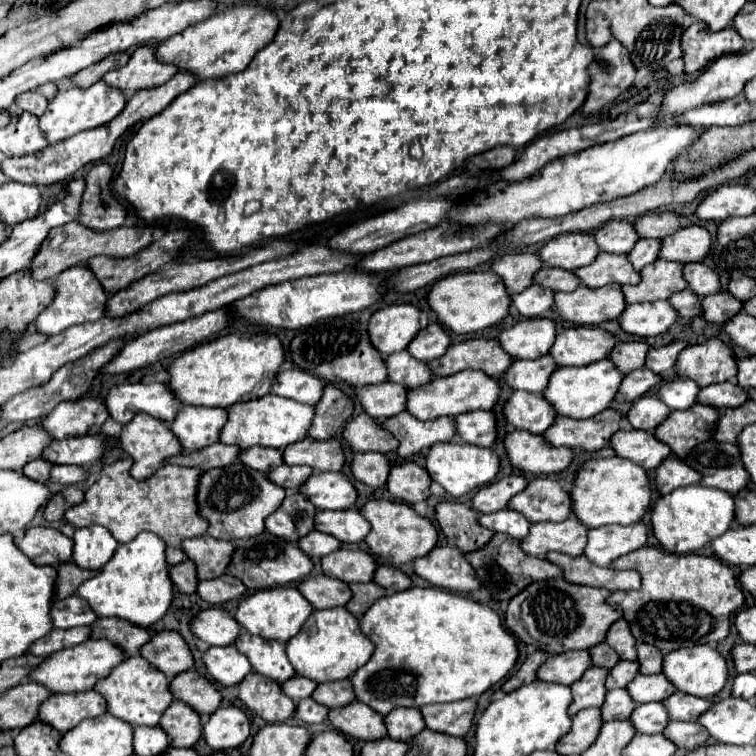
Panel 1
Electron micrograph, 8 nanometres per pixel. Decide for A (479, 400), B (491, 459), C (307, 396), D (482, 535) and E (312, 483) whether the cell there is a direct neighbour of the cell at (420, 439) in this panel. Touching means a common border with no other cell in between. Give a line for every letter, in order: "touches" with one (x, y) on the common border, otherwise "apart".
A: touches (428, 419)
B: touches (441, 442)
C: apart
D: apart
E: apart

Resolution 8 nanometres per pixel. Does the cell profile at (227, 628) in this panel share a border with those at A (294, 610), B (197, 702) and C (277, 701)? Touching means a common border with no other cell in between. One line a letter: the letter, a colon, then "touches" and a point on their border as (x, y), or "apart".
A: touches (237, 622)
B: apart
C: apart

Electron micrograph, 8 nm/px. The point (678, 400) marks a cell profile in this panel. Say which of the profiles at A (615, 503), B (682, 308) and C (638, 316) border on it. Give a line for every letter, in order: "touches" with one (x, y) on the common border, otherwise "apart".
A: apart
B: apart
C: apart

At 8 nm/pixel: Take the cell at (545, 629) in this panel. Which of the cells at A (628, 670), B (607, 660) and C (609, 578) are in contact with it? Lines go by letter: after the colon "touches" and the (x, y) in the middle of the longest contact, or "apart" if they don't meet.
A: apart
B: touches (595, 644)
C: touches (584, 585)

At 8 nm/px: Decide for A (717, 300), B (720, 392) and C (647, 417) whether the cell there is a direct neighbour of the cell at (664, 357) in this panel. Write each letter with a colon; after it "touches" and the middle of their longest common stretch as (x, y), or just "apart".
A: apart
B: apart
C: apart

